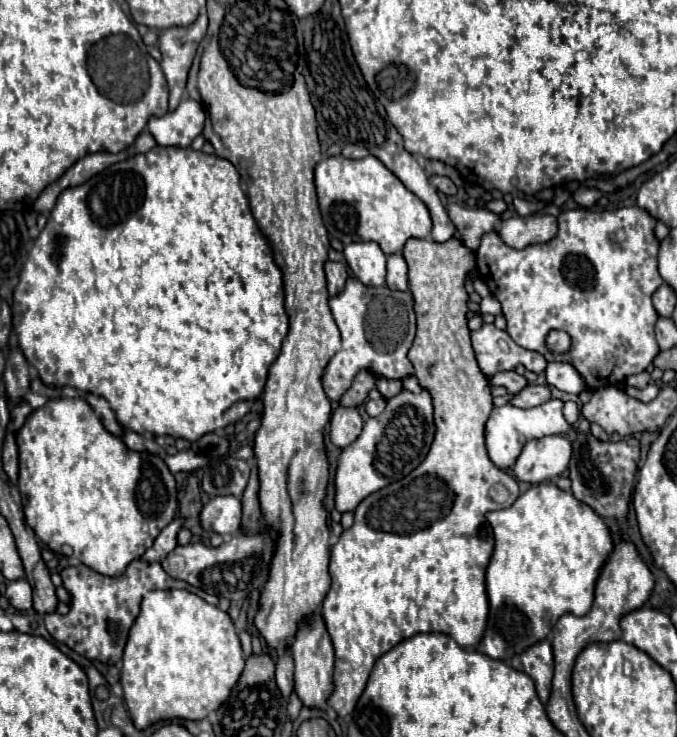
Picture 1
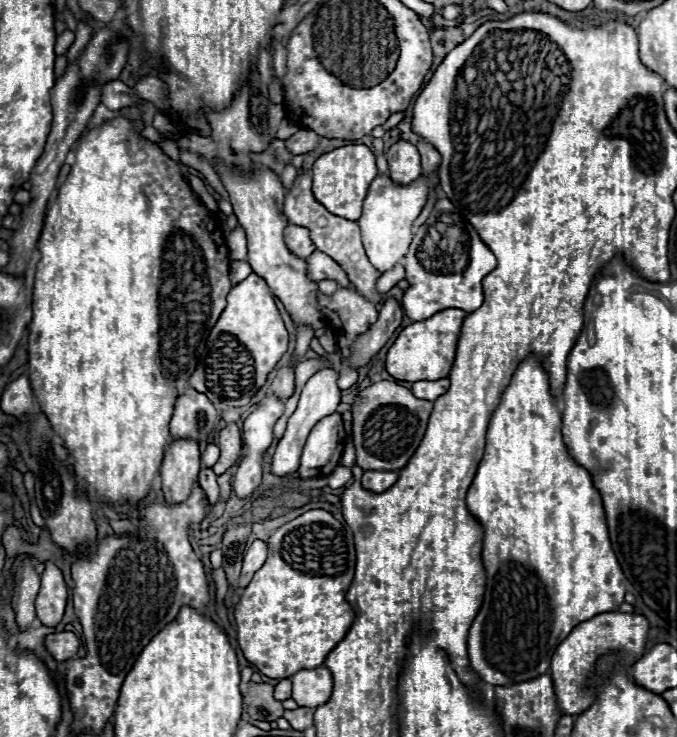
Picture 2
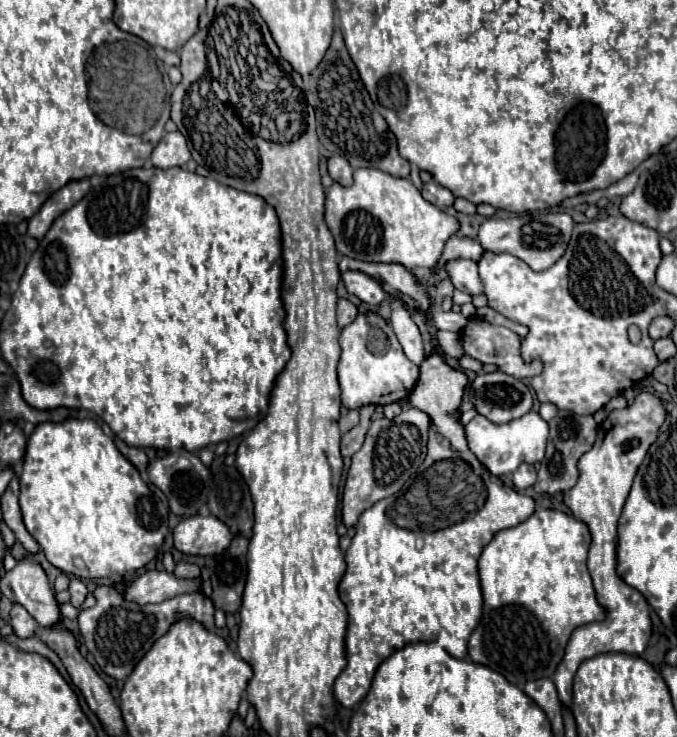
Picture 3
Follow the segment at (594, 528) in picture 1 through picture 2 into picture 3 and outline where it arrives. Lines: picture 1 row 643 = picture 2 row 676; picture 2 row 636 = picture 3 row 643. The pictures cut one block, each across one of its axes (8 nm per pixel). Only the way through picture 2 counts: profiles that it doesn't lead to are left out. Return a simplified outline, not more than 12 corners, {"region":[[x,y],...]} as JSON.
{"region":[[536,510],[478,558],[470,658],[552,678],[606,618],[588,526]]}

